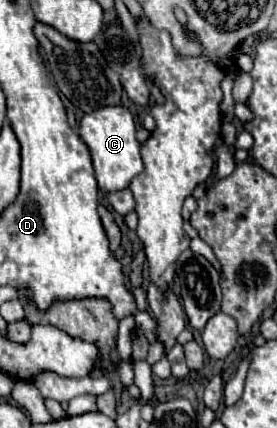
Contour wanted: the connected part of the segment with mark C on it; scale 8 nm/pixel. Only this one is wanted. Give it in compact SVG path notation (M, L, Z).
M104 105L94 109L94 113L86 113L80 119L80 137L88 145L92 153L92 163L98 179L98 187L104 191L118 191L130 185L132 177L136 177L144 165L140 159L140 143L136 141L136 125L128 107L122 105Z

